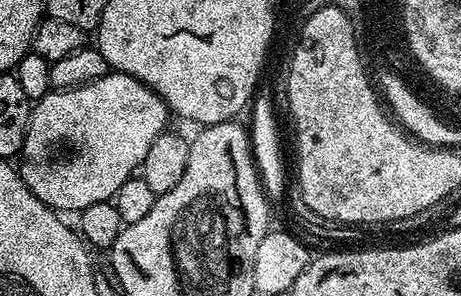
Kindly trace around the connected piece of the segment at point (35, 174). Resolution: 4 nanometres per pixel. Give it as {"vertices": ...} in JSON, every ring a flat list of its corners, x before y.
{"vertices":[[109,73,102,76,98,81,87,83,81,87,72,87,68,91,53,89,41,99,35,100,34,106,31,108,28,117,28,128,24,134,24,144,18,156,18,170,22,181,28,186,30,193,34,193,34,197,38,197,38,201,42,201,57,213,65,213,64,211,78,213,82,209,86,209,86,205,98,205,99,203,115,200,118,189,122,189,125,181,133,178,139,172,140,162,144,160,146,153,149,152,150,145,154,145,154,141,158,141,158,137,169,126,168,119,170,120,170,112,168,106,162,101,162,97,158,97,158,93,154,93,142,81,138,81,129,75]]}

